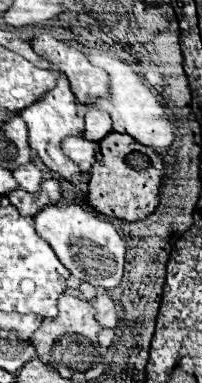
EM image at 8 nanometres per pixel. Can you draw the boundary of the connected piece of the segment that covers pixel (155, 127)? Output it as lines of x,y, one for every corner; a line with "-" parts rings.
104,52
104,58
98,54
90,54
90,60
96,66
104,66
104,70
110,74
110,90
112,90
112,96
96,100
94,108
102,108
102,110
110,112
116,132
128,134
144,146
170,148
176,140
176,126
174,126
174,118
170,118
162,98
142,82
142,78
132,70
130,64
126,64
118,58
112,58
106,52

